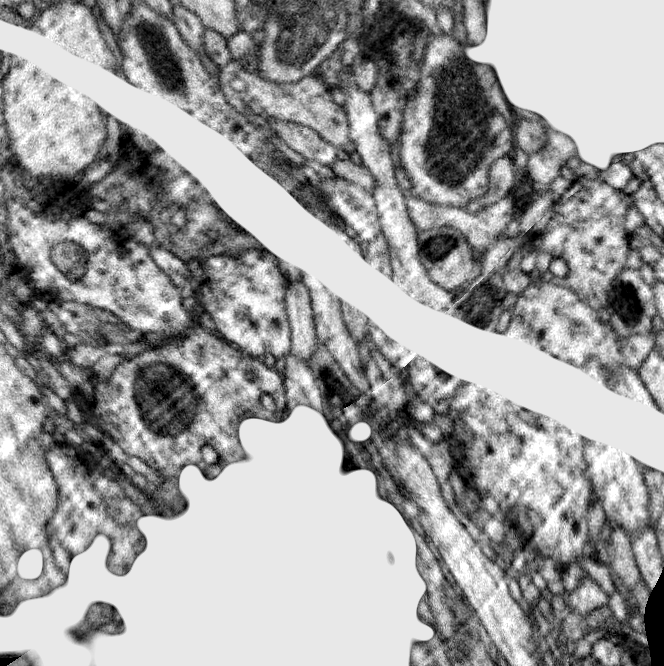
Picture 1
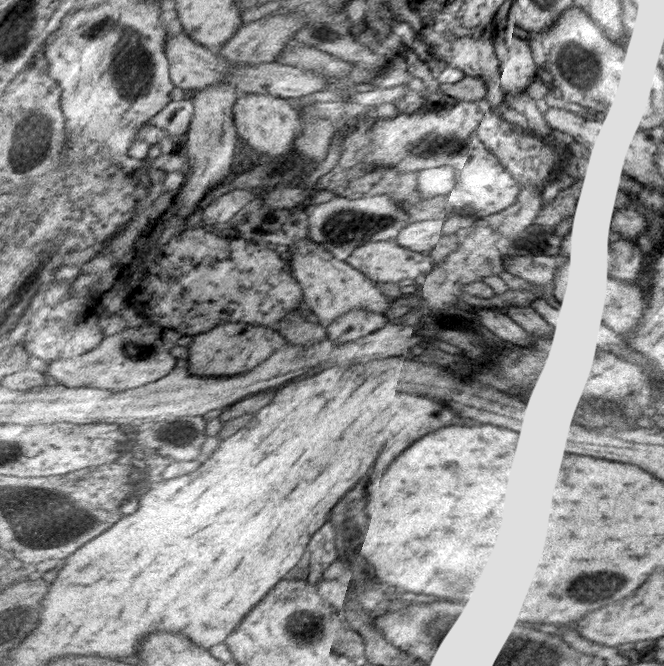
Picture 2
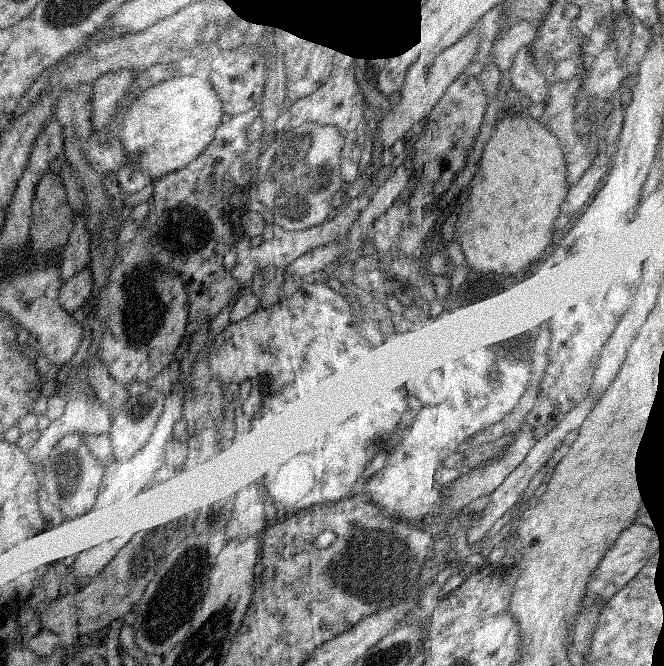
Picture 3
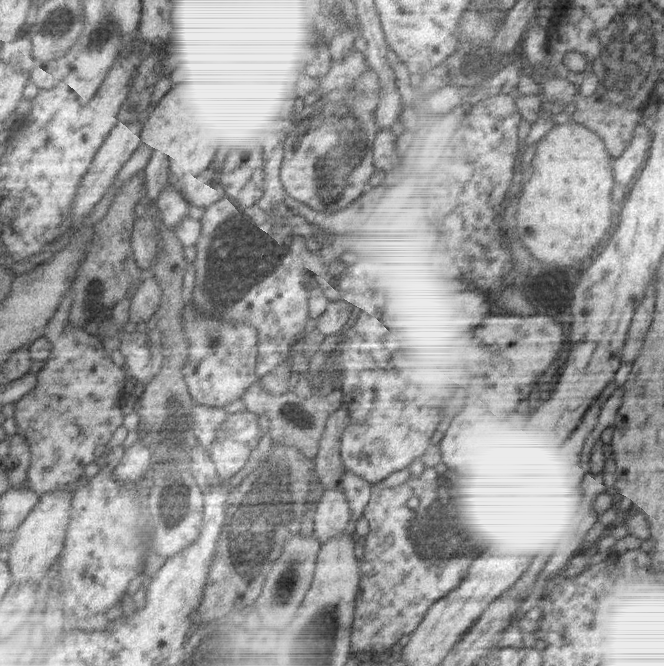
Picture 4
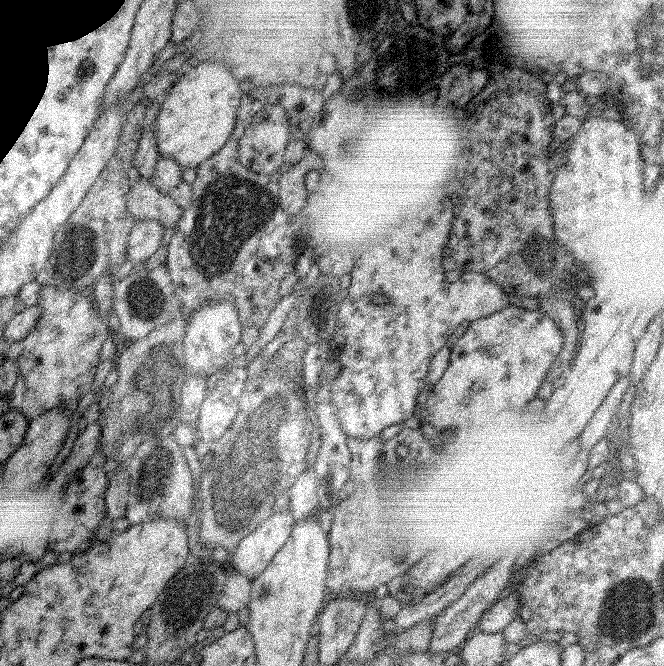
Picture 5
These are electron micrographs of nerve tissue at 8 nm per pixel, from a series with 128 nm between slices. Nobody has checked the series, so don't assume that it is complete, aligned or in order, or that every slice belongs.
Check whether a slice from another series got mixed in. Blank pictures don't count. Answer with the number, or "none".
2

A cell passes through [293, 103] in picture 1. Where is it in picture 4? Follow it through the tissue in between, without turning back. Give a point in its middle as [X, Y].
[350, 220]

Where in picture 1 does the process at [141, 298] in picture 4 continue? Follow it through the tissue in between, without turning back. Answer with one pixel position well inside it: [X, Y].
[530, 137]

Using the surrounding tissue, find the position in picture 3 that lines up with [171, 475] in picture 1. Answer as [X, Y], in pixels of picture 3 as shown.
[379, 649]

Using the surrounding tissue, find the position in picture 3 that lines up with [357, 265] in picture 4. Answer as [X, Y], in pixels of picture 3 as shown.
[306, 280]

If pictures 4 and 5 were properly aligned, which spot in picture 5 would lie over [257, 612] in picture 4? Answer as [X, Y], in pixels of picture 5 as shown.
[234, 564]

